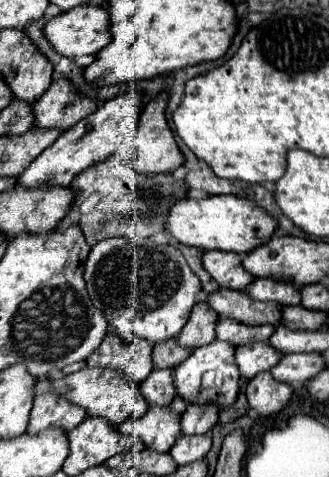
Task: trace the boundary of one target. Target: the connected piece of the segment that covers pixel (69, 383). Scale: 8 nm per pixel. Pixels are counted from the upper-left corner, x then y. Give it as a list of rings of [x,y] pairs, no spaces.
[[[86,366],[74,374],[58,378],[58,380],[40,378],[36,382],[36,394],[48,392],[48,390],[54,390],[60,396],[68,398],[72,404],[84,408],[90,416],[108,418],[114,426],[120,426],[132,414],[142,416],[146,412],[146,408],[150,406],[140,392],[140,384],[132,384],[132,380],[124,380],[124,376],[120,376],[120,372],[116,372],[116,368],[88,368]]]

